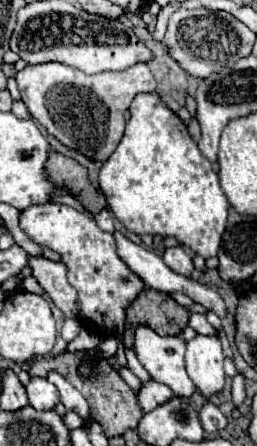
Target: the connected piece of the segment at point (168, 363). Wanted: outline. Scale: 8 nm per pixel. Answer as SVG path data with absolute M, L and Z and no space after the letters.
M148 326L136 328L134 352L142 366L150 372L152 380L172 388L174 396L192 396L196 386L184 368L184 346L180 336L158 336Z

